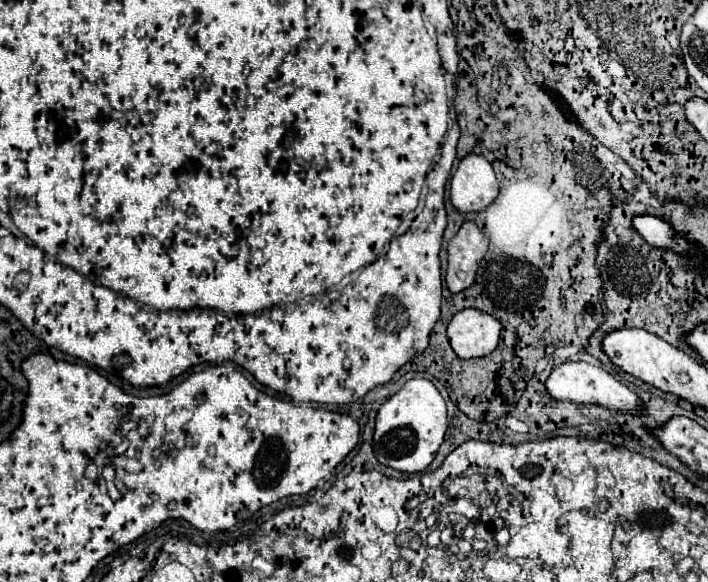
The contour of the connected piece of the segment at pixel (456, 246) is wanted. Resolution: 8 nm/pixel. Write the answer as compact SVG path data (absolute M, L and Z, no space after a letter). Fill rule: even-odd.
M467 220L449 242L449 266L445 282L453 294L463 292L475 280L477 266L487 252L487 238L475 222Z

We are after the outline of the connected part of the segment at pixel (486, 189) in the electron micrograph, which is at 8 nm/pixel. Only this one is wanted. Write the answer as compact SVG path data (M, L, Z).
M467 154L453 178L449 188L451 204L459 212L481 212L499 194L495 172L483 154Z

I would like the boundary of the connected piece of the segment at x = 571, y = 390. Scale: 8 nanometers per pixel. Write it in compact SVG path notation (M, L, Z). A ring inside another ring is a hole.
M563 362L559 366L553 366L545 382L545 388L555 400L569 400L577 404L599 404L603 408L611 408L619 412L639 412L639 408L643 408L643 402L635 392L631 392L627 386L615 380L609 372L587 362Z

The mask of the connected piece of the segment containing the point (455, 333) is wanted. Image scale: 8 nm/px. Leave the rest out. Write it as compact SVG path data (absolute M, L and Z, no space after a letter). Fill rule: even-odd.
M465 308L451 318L447 336L459 358L481 358L497 348L501 328L501 322L487 312Z

